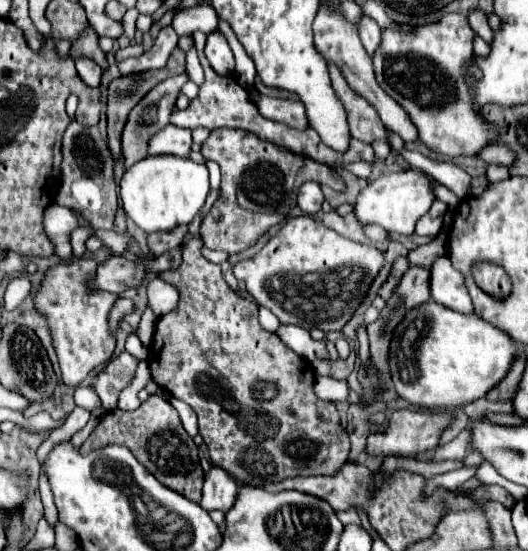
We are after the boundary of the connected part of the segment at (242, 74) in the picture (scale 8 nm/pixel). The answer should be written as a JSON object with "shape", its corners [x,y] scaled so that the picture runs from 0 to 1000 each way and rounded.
{"shape":[[[417,33],[417,51],[420,51],[420,58],[424,58],[428,73],[436,76],[436,87],[443,94],[443,102],[447,102],[447,138],[451,138],[451,149],[458,149],[458,156],[466,156],[466,160],[477,160],[481,156],[481,138],[485,138],[481,113],[470,105],[470,98],[462,94],[458,80],[447,69],[447,62],[428,47],[428,40],[420,40],[420,33]]]}

